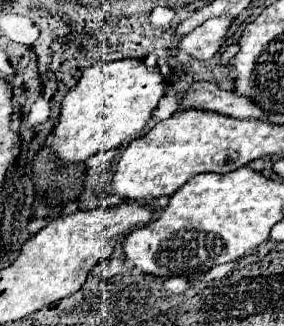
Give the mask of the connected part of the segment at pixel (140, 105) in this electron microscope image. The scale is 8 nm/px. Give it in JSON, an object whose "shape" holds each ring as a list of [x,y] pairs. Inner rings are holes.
{"shape":[[[135,57],[95,63],[87,69],[83,69],[79,83],[63,99],[61,117],[55,127],[55,137],[53,137],[51,149],[57,155],[59,163],[81,163],[99,151],[121,147],[125,139],[139,137],[143,127],[151,119],[153,109],[159,105],[159,99],[167,93],[169,83],[171,83],[171,77],[163,75],[159,71],[159,67],[147,67],[143,63],[143,59],[135,59]]]}

